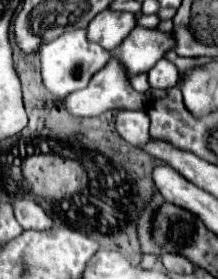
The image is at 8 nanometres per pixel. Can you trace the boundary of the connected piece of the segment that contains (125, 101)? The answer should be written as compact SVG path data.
M110 58L86 88L64 98L64 108L78 118L100 116L108 110L146 110L146 96L132 90L130 82L122 78L122 66Z

